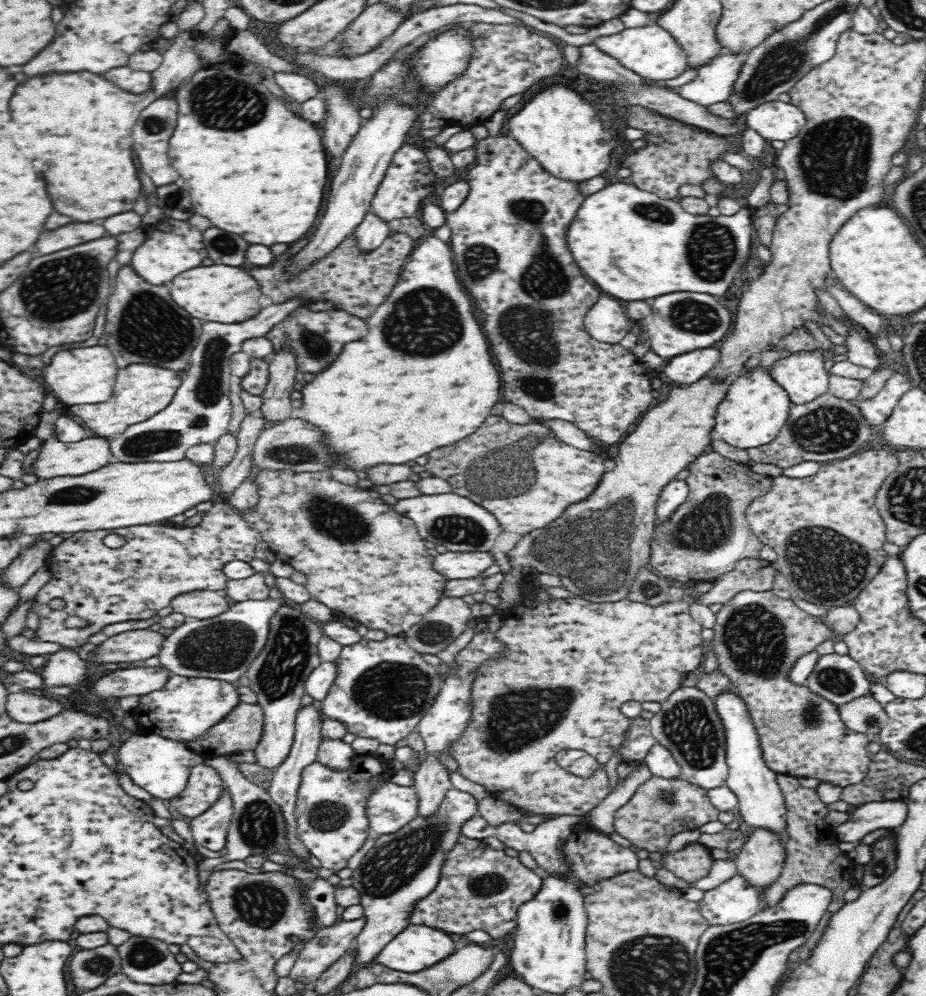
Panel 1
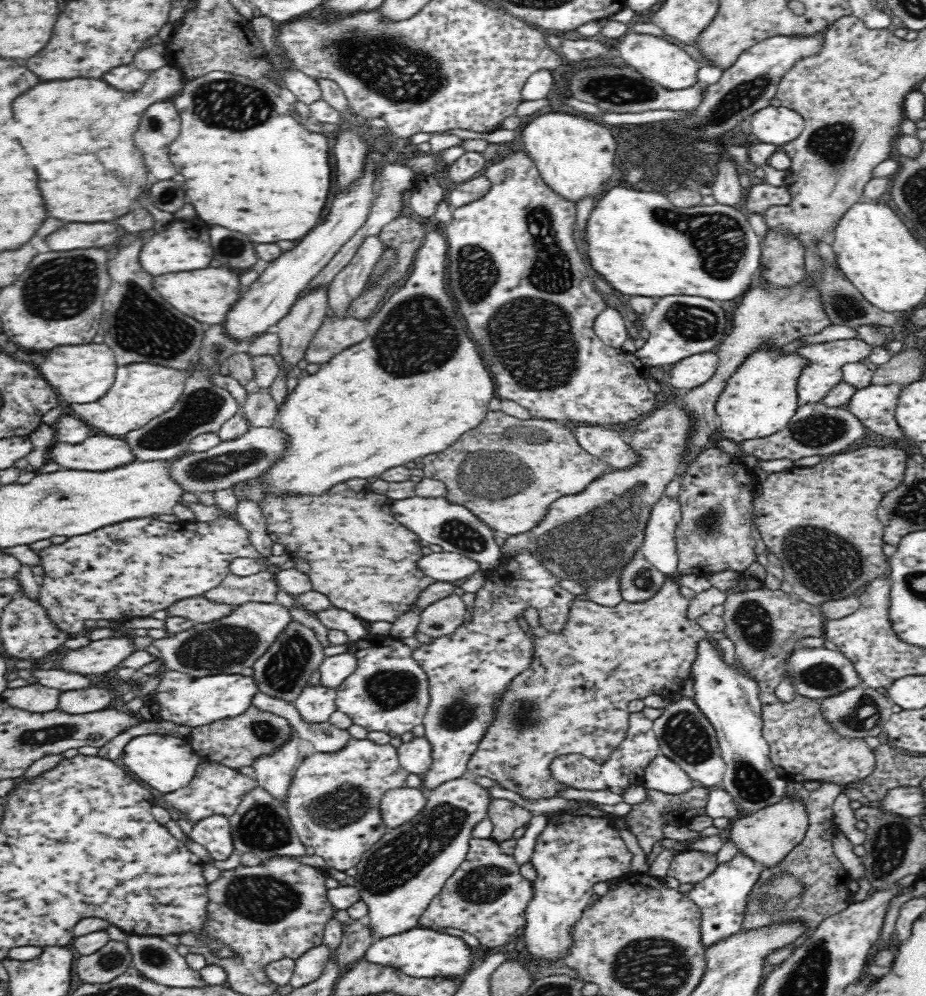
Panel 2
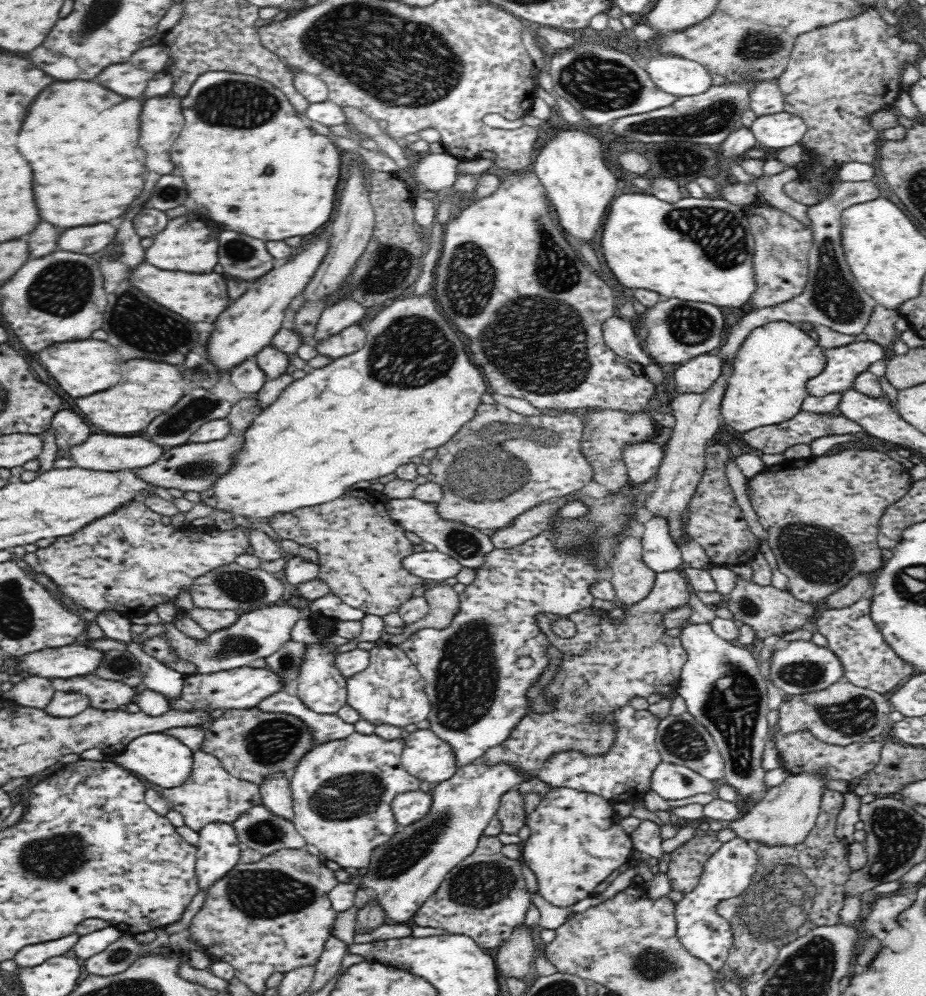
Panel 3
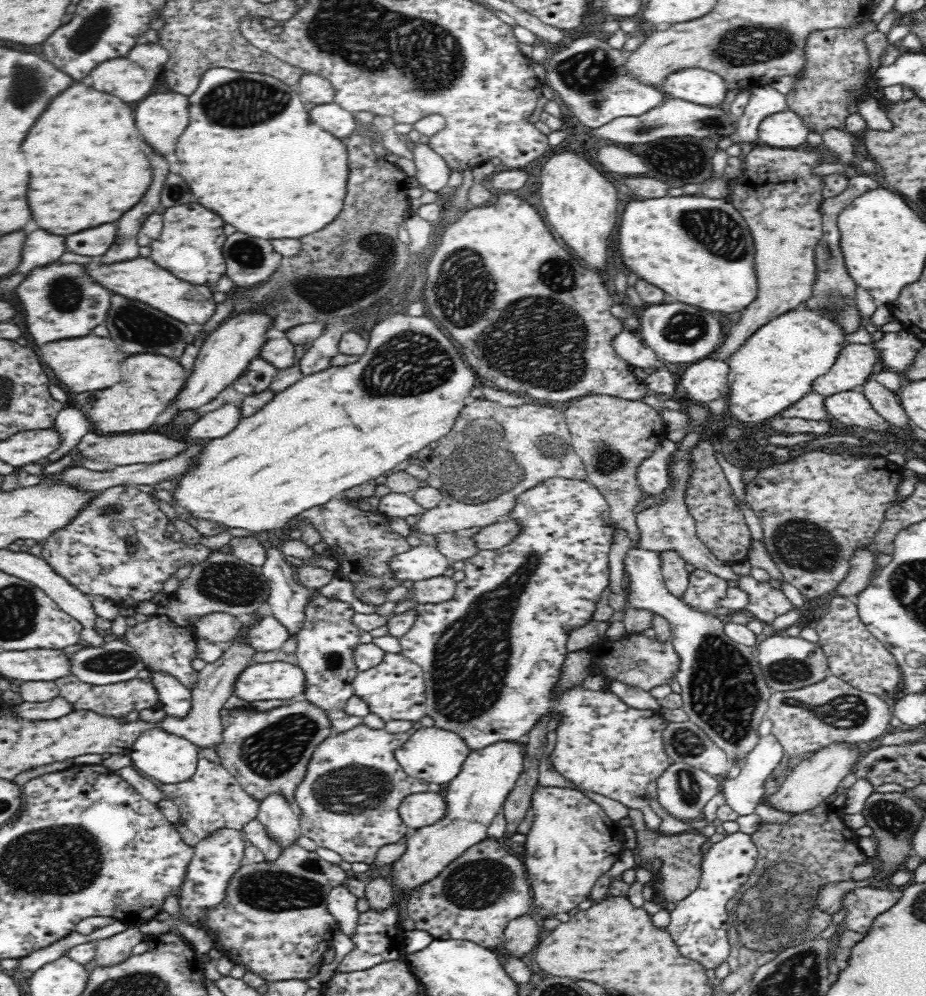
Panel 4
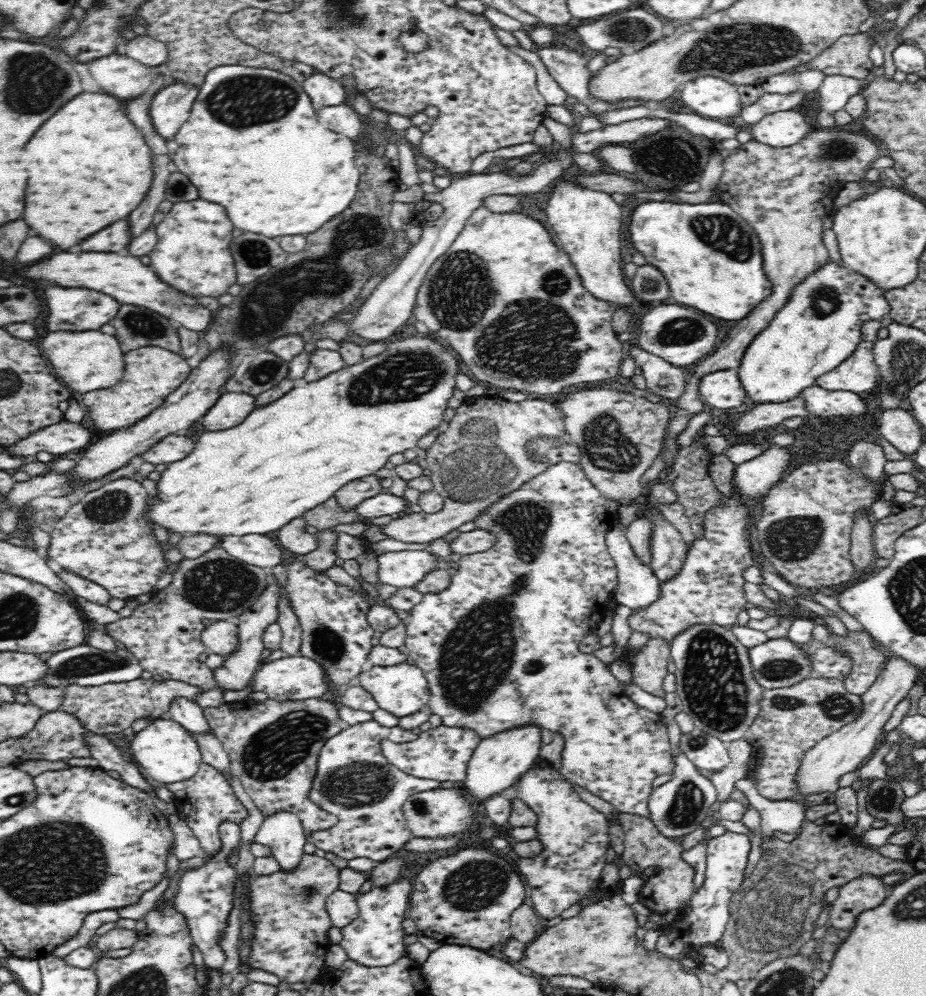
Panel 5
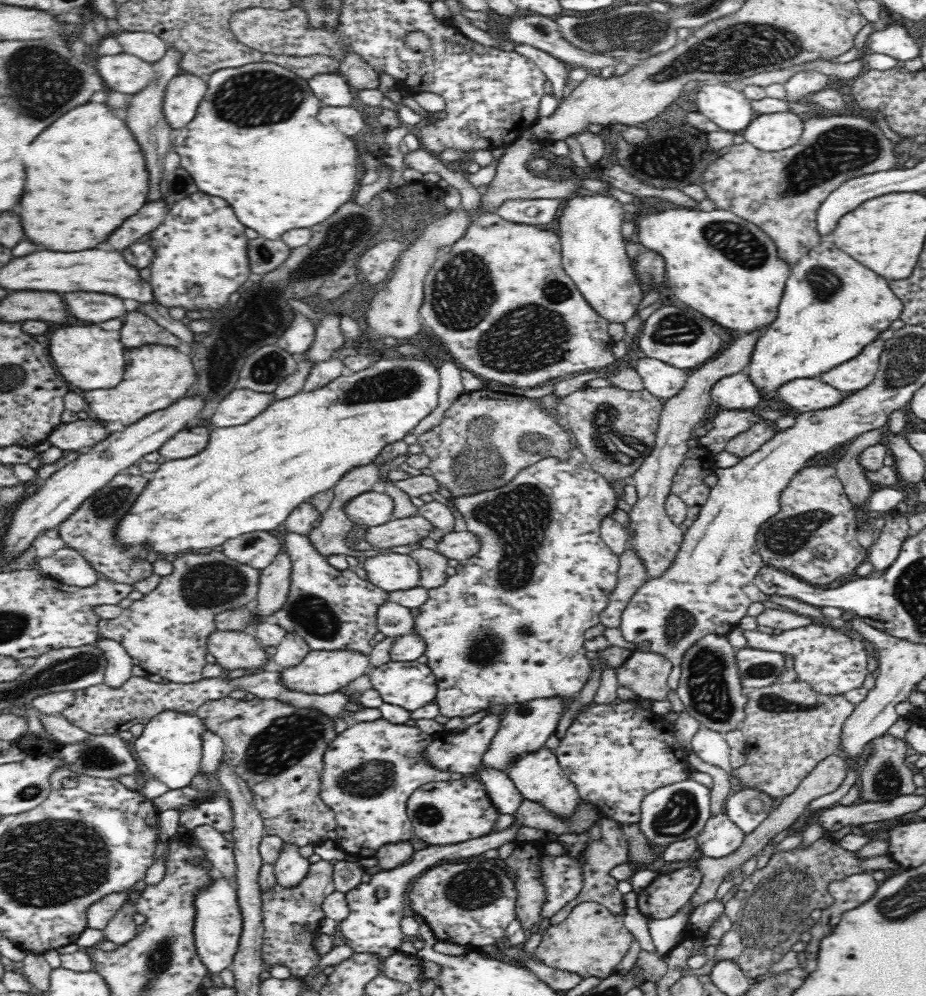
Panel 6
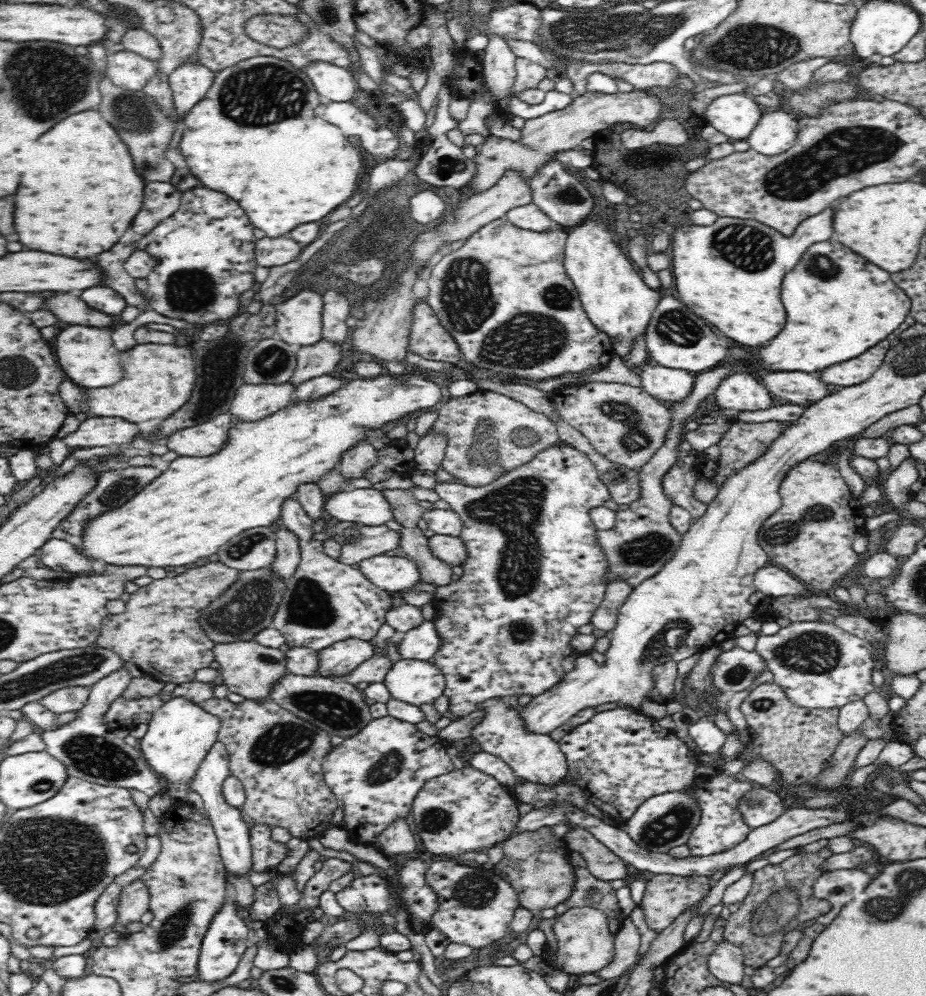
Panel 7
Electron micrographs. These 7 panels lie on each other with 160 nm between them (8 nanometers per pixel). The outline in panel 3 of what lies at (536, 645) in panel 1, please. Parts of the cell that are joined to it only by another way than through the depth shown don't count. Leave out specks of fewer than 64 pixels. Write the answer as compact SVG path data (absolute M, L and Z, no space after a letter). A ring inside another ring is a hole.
M677 568L658 574L649 595L628 607L626 618L620 624L608 616L607 611L593 606L566 618L551 613L540 614L537 626L550 638L550 645L564 653L564 664L545 693L546 697L556 697L554 712L534 713L530 702L526 716L513 733L500 745L489 748L480 762L490 765L506 762L519 768L523 774L537 776L538 770L555 753L608 753L614 744L614 727L610 723L592 723L592 716L610 720L610 712L628 705L633 697L646 699L656 693L656 688L675 691L678 687L687 653L678 637L670 638L664 634L667 629L661 617L670 608L687 604L688 588L684 578L685 575ZM560 619L570 620L576 625L574 636L559 637L553 632L553 623Z

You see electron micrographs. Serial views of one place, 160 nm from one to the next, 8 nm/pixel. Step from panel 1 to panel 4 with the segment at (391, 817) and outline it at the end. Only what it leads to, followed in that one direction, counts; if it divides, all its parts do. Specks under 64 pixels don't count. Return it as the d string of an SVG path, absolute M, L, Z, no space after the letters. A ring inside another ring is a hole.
M443 792L410 794L399 806L399 815L408 828L421 829L441 821L447 813Z

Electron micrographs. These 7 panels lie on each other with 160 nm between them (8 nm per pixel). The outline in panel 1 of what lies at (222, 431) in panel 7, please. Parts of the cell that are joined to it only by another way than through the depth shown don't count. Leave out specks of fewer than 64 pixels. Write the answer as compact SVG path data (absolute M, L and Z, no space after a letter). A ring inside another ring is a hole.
M98 436L69 443L49 438L42 441L38 459L27 471L40 479L88 474L110 464L110 448L108 440Z

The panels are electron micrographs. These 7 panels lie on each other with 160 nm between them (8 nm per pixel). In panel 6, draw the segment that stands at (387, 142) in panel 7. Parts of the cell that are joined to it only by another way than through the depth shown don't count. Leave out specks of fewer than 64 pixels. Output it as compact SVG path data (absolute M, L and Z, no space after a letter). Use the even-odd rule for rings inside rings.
M351 105L321 107L317 118L321 123L326 122L328 126L338 126L337 130L346 137L356 136L366 127L362 114Z

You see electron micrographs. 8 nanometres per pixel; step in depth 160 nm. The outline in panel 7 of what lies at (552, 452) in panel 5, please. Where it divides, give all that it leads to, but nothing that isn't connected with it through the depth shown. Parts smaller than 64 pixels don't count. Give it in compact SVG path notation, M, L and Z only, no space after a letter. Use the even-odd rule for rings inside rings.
M482 389L447 401L440 408L433 430L448 437L441 466L468 486L490 484L504 473L530 462L548 446L562 442L558 426L546 415L505 394ZM386 525L366 526L359 528L359 538L345 539L341 543L340 556L336 561L346 564L356 564L360 560L372 558L394 550L400 545L400 533Z

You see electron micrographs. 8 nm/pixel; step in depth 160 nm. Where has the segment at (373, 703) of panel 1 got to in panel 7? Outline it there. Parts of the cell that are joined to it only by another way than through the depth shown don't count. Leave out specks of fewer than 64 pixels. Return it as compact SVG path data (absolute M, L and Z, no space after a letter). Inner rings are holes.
M402 659L392 666L383 682L392 699L422 706L444 695L446 678L434 664L418 659Z

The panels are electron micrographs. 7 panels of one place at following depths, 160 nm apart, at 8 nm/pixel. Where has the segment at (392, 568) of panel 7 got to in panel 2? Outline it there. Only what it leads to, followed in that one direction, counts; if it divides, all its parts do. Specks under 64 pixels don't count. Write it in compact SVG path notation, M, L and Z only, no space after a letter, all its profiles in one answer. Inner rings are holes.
M446 551L422 555L416 566L427 577L442 582L454 582L466 578L479 569L478 563L474 560Z

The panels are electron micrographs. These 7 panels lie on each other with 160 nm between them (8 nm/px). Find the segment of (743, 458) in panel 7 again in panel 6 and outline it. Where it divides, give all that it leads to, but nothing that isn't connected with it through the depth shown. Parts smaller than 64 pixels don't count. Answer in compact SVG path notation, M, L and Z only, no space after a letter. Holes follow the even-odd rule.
M762 420L752 424L748 430L736 434L725 444L725 451L743 459L766 444L776 433L774 423Z

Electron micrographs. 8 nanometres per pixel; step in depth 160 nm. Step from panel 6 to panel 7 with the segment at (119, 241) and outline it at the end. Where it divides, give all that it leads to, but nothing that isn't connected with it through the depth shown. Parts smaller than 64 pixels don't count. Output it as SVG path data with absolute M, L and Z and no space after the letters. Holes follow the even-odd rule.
M152 182L144 186L144 204L134 218L132 230L138 234L150 232L160 220L168 218L180 207L183 192L171 182Z

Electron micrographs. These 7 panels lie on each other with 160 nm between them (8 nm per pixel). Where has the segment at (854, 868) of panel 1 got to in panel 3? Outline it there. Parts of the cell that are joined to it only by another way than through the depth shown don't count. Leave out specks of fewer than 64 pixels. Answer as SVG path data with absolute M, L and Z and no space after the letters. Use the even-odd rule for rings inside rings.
M826 789L821 800L820 812L812 830L806 834L799 846L761 846L754 842L758 853L757 868L754 869L753 881L737 898L722 901L717 906L717 913L730 923L732 927L733 943L729 950L726 966L729 971L736 973L738 979L762 973L768 966L772 966L776 956L783 946L794 942L802 935L808 934L819 926L832 926L838 922L838 912L845 900L844 885L852 874L848 866L848 844L844 844L835 833L837 820L843 807L845 796L842 792Z

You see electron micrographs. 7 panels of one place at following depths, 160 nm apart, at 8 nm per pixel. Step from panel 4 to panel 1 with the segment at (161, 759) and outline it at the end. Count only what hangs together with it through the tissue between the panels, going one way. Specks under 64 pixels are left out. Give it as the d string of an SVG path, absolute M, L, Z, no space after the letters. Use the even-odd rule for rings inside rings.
M146 731L144 734L135 732L122 743L118 748L118 762L124 766L124 772L132 778L134 784L142 786L153 798L160 798L165 802L177 797L186 788L190 771L206 760L192 751L187 743Z

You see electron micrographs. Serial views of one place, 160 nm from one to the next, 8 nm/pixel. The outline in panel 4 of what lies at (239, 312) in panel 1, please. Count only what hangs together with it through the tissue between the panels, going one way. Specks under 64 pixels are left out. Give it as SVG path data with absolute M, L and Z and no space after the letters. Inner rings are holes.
M134 258L134 260L124 260L124 262L114 262L114 264L100 264L96 268L86 268L86 272L102 286L108 290L140 300L144 304L150 305L160 312L166 312L168 316L176 318L184 324L206 324L214 311L216 303L212 299L212 291L207 286L191 285L175 278L168 270L162 269L152 260L146 258Z

